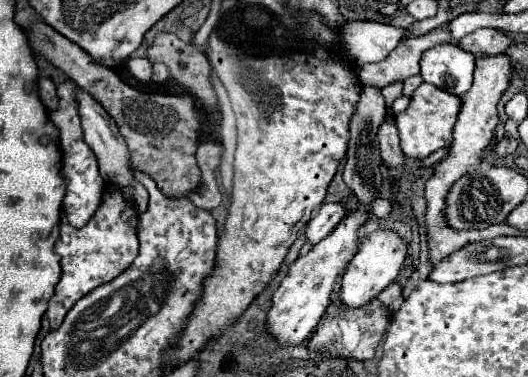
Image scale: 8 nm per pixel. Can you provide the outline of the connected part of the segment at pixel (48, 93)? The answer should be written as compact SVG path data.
M38 79L38 87L40 87L40 99L42 99L42 103L48 107L48 111L56 111L58 109L56 85L50 79Z

